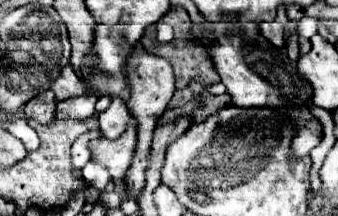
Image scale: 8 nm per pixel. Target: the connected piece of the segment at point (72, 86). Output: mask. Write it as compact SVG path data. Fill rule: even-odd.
M72 66L62 68L58 80L52 84L52 90L56 94L56 100L66 100L70 96L78 96L78 94L86 92L82 80L76 76L76 72L74 72Z

